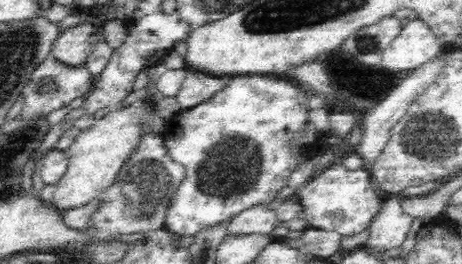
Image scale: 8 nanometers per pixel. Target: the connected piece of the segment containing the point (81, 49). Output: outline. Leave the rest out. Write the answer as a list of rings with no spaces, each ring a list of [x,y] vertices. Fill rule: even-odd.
[[[81,23],[60,32],[49,56],[65,65],[81,68],[87,64],[101,31],[91,23]]]

